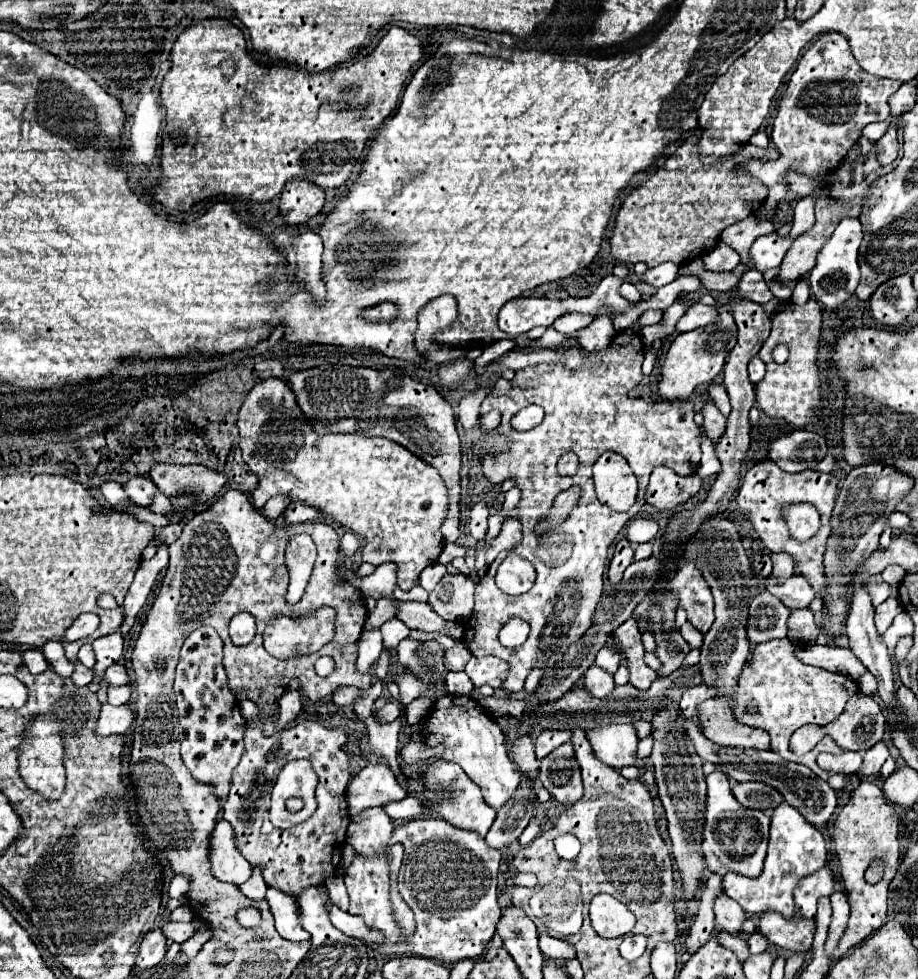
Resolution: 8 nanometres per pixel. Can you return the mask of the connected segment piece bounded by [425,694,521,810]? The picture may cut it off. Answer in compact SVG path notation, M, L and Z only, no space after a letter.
M447 694L445 698L439 698L435 702L435 708L431 710L427 718L427 746L437 746L445 742L445 752L439 756L447 762L457 762L463 772L481 788L483 798L489 806L495 810L503 808L507 800L513 796L521 782L519 770L509 762L505 744L503 744L503 732L495 718L485 712L475 700L469 696L451 696Z

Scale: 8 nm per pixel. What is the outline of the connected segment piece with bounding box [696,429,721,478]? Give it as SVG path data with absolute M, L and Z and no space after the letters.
M703 429L700 439L702 456L700 466L697 468L696 473L701 476L701 478L705 478L705 476L713 476L713 474L717 474L717 472L721 470L721 462L719 462L719 458L713 454L714 446L712 443L707 443L707 441L711 442L711 440L706 436Z

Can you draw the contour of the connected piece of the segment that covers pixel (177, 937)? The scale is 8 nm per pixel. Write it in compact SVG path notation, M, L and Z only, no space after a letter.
M163 922L161 930L163 930L163 936L167 936L173 942L183 942L195 934L193 924L177 924L177 922Z

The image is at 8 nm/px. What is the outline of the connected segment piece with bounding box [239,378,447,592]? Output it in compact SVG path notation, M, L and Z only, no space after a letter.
M267 378L253 386L239 410L239 436L243 460L259 478L257 490L251 492L251 502L257 510L261 510L263 504L277 494L315 506L323 516L333 518L337 524L363 538L363 562L373 566L395 562L399 566L399 588L405 592L417 584L423 568L437 562L445 544L439 526L447 512L447 488L439 472L407 448L387 438L363 438L355 434L329 434L317 438L283 378Z

